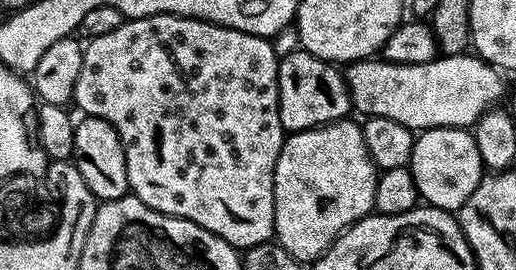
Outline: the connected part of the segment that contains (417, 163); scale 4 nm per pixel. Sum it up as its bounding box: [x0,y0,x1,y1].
[409,126,485,212]

